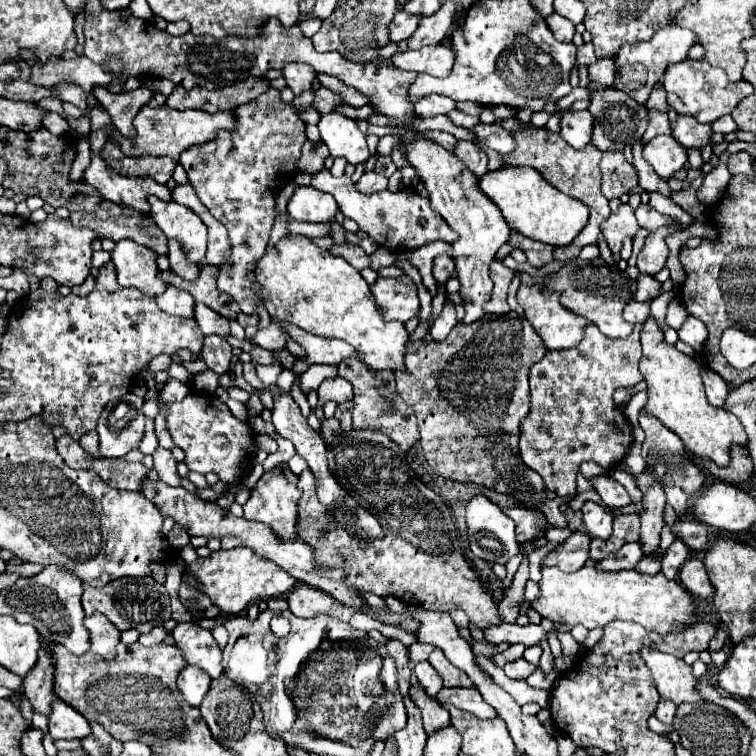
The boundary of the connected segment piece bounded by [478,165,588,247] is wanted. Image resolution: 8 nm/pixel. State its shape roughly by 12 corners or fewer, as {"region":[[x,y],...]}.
{"region":[[500,167],[478,187],[512,231],[570,245],[588,207],[530,167]]}

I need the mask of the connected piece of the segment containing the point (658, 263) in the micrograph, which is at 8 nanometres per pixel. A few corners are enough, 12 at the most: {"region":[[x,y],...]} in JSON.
{"region":[[662,227],[646,237],[638,253],[638,269],[656,275],[668,257],[666,235]]}

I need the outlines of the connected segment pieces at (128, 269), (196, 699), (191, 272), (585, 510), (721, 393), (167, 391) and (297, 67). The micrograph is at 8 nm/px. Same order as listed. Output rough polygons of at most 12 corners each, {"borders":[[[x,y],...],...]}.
{"borders":[[[118,241],[112,261],[122,287],[158,297],[156,253],[134,241]],[[186,665],[178,677],[184,699],[198,707],[210,689],[200,667]],[[168,239],[172,271],[188,281],[198,279],[200,265],[186,259],[176,239]],[[594,501],[582,505],[584,525],[590,535],[608,539],[612,513]],[[702,367],[710,405],[722,407],[728,385],[720,375]],[[168,379],[160,391],[160,409],[184,399],[190,387]],[[288,63],[284,79],[294,95],[312,87],[312,67]]]}

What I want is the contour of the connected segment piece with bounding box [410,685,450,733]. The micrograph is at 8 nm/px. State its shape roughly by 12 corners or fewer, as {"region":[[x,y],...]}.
{"region":[[422,685],[410,697],[422,711],[426,733],[450,725],[448,711],[426,695]]}

